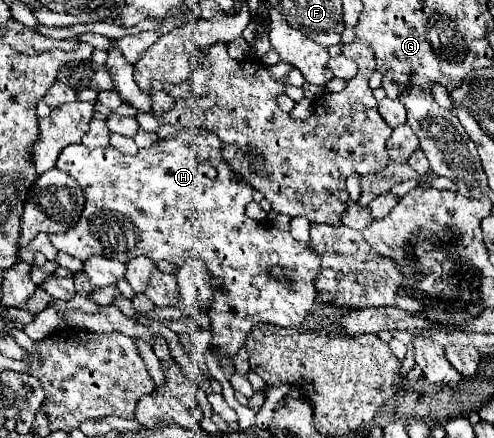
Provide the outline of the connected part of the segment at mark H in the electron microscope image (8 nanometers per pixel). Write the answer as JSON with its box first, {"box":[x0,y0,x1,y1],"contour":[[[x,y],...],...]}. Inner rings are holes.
{"box":[50,129,320,365],"contour":[[[196,129],[196,131],[182,131],[178,135],[172,135],[170,139],[162,139],[158,143],[154,143],[152,147],[146,147],[146,149],[140,149],[136,155],[124,155],[120,151],[116,151],[114,147],[96,147],[96,149],[90,149],[86,145],[68,145],[58,161],[56,161],[56,169],[68,173],[70,177],[76,177],[76,181],[80,181],[82,189],[84,189],[84,213],[80,217],[80,221],[76,223],[74,229],[66,231],[66,233],[56,233],[56,235],[50,235],[52,239],[52,245],[62,251],[62,253],[68,253],[80,261],[88,261],[88,257],[92,255],[102,255],[102,257],[108,257],[108,259],[114,259],[114,261],[120,261],[120,263],[128,263],[130,259],[134,257],[148,257],[152,261],[160,261],[160,259],[166,259],[168,263],[172,265],[182,265],[184,261],[188,259],[202,259],[208,273],[212,273],[212,277],[216,277],[216,285],[220,285],[220,297],[216,297],[216,301],[212,301],[212,309],[208,309],[208,315],[210,315],[210,321],[212,321],[212,341],[210,341],[210,353],[212,357],[222,365],[228,365],[232,363],[230,359],[236,357],[236,353],[240,351],[240,347],[246,343],[246,335],[250,333],[250,329],[256,325],[256,323],[272,323],[272,325],[280,325],[280,327],[298,327],[308,311],[312,309],[312,303],[314,303],[314,287],[312,287],[312,281],[316,279],[316,275],[320,273],[320,261],[316,259],[316,253],[306,245],[306,243],[300,243],[296,241],[288,231],[284,229],[278,229],[276,225],[270,225],[270,223],[262,223],[262,221],[254,221],[246,215],[246,205],[252,201],[252,185],[248,185],[246,181],[240,181],[240,177],[236,177],[236,173],[232,173],[232,169],[228,169],[228,163],[224,161],[222,157],[222,141],[206,131],[206,129]],[[272,265],[280,265],[284,269],[290,269],[290,275],[298,281],[304,279],[304,283],[296,283],[294,289],[290,289],[292,285],[284,287],[280,283],[272,283],[268,281],[266,277],[266,269],[272,267]]]}

